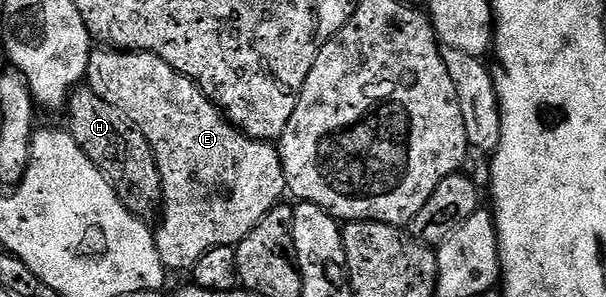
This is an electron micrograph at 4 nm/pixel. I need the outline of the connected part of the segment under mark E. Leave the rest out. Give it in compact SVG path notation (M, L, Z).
M97 50L89 57L88 90L118 107L141 130L151 145L161 174L163 214L160 216L161 228L155 231L161 264L170 272L188 272L203 253L216 247L236 248L247 233L267 217L269 210L284 200L281 198L286 198L280 150L272 142L252 139L237 130L192 79L180 75L158 55L149 51Z

